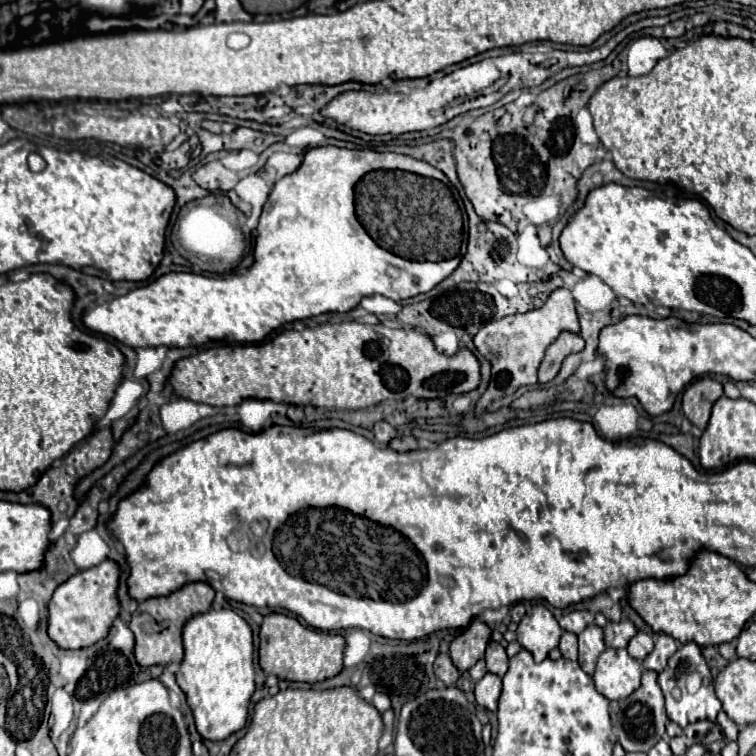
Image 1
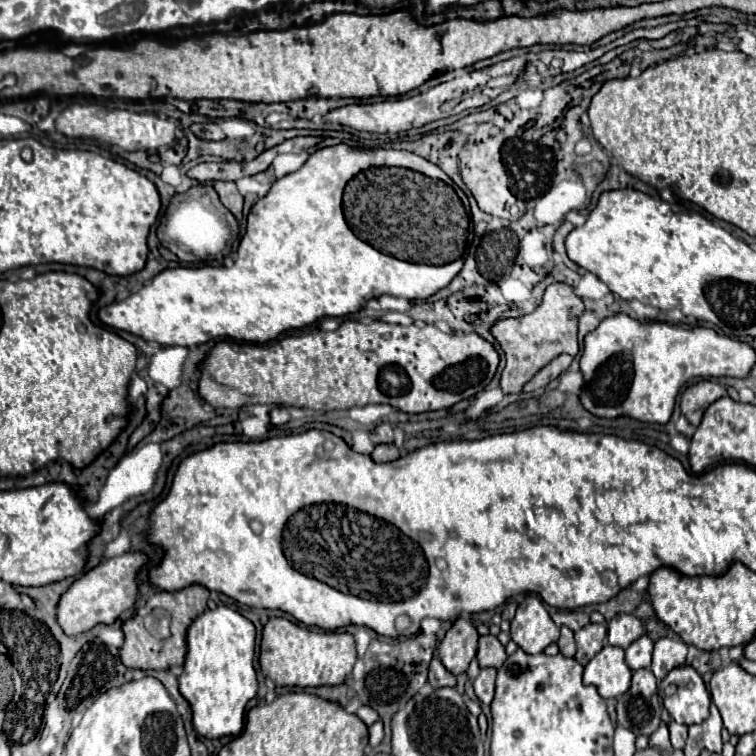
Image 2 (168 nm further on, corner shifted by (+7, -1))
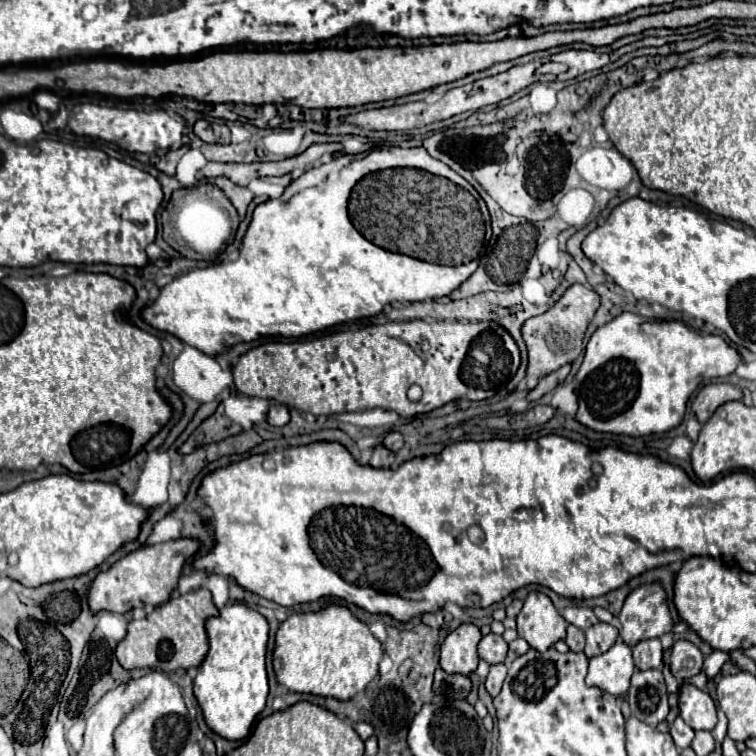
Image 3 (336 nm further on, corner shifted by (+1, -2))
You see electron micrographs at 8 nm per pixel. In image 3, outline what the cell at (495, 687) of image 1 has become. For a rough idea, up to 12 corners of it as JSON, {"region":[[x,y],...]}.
{"region":[[505,663],[491,665],[485,687],[491,697],[501,691],[507,667]]}

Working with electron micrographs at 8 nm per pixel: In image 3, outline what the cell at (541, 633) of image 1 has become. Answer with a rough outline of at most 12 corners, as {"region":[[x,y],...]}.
{"region":[[531,591],[517,631],[535,651],[565,639],[567,621],[543,591]]}

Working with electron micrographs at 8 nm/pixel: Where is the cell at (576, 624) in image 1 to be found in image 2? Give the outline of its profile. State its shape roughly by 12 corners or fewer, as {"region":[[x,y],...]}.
{"region":[[557,610],[551,618],[557,626],[577,632],[589,624],[581,610]]}

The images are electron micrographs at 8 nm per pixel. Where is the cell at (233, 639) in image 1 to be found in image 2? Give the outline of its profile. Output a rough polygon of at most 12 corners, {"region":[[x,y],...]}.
{"region":[[205,610],[179,692],[205,738],[237,736],[257,694],[255,626]]}

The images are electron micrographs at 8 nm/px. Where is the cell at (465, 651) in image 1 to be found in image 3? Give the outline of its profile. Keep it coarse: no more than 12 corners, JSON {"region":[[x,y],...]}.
{"region":[[463,623],[441,643],[441,667],[469,675],[477,669],[481,631]]}

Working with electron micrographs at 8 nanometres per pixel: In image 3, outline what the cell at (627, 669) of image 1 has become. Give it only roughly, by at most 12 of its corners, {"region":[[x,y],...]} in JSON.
{"region":[[619,639],[589,659],[587,685],[617,697],[627,693],[635,667]]}

